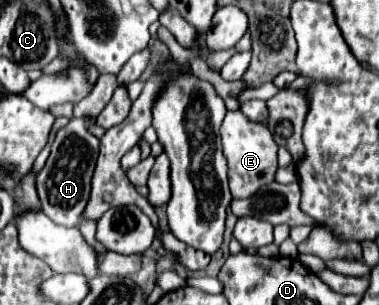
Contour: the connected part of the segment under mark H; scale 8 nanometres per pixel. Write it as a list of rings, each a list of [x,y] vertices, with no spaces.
[[[71,117],[69,123],[55,133],[51,155],[45,167],[37,173],[37,195],[41,201],[41,209],[49,219],[53,219],[53,223],[63,227],[79,225],[81,213],[91,193],[91,177],[97,163],[97,151],[99,139],[87,131],[87,123],[83,119]]]

